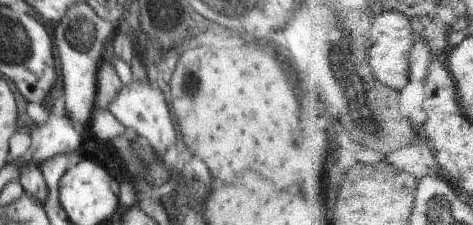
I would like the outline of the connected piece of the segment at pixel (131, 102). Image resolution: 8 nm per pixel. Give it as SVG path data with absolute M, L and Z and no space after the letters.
M134 79L132 84L124 85L117 100L110 102L110 106L108 106L108 110L126 126L130 133L133 132L146 138L152 145L152 152L156 156L160 154L162 158L171 145L176 146L176 130L164 97L161 89L154 89L148 82Z

